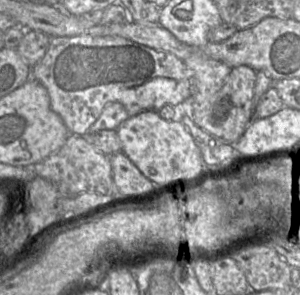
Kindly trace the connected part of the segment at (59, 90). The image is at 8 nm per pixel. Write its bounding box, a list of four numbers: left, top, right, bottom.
[31,36,192,135]

